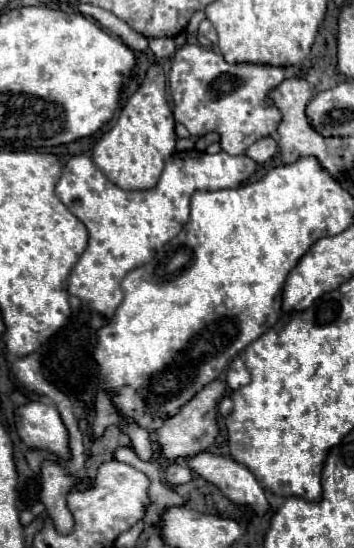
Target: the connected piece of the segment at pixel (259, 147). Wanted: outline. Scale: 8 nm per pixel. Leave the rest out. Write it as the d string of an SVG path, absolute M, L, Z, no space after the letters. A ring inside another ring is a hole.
M267 136L267 138L261 138L259 142L255 142L253 146L249 146L245 154L247 154L249 158L253 158L255 162L263 164L263 162L269 162L277 152L279 152L277 140L271 138L271 136Z

